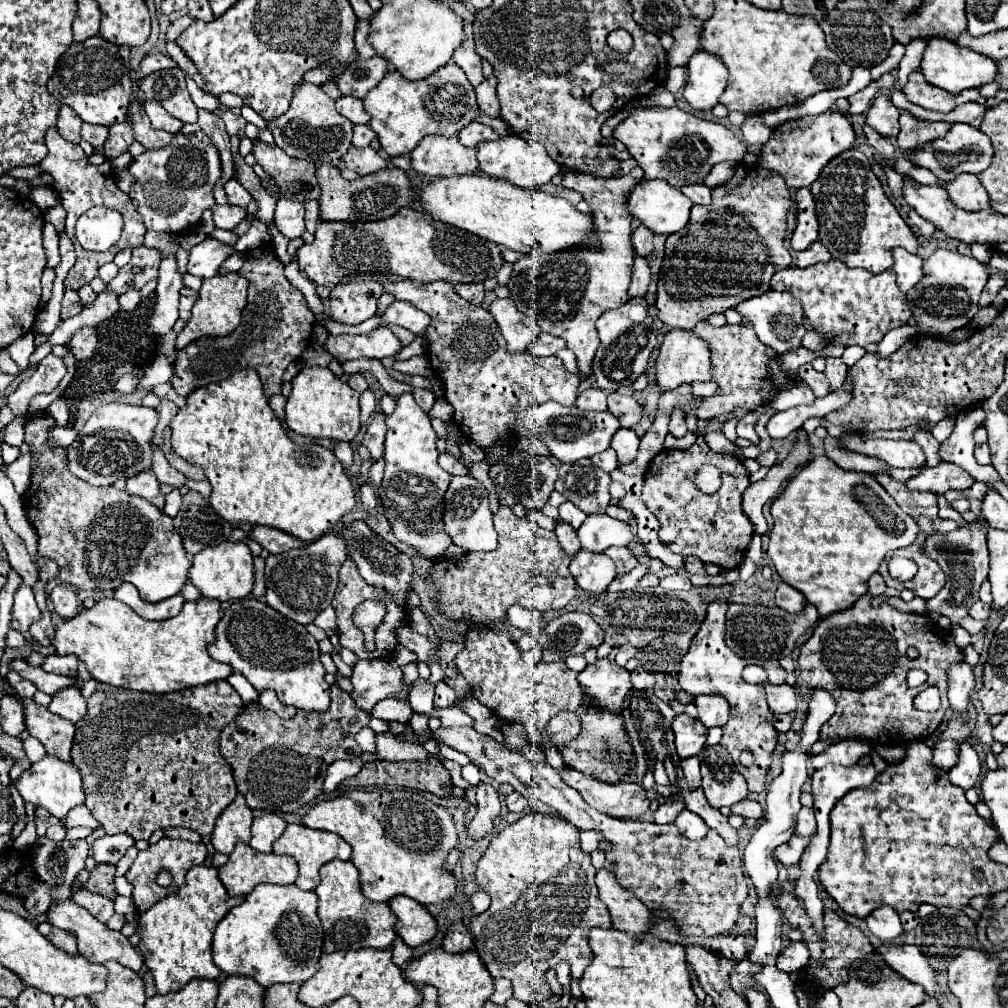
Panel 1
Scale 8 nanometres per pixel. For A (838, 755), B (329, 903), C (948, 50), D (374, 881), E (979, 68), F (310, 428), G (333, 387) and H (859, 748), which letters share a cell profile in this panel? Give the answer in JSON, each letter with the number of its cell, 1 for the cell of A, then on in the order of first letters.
{"A":1,"B":2,"C":3,"D":4,"E":3,"F":5,"G":5,"H":1}

